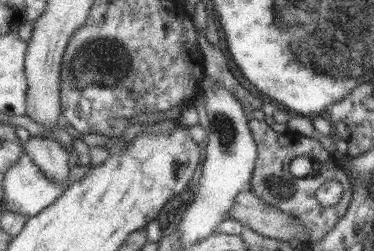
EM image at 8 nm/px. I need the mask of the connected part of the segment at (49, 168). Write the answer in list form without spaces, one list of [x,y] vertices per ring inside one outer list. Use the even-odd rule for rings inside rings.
[[[30,136],[24,142],[23,152],[55,183],[63,183],[69,177],[68,153],[58,142],[44,136]]]

